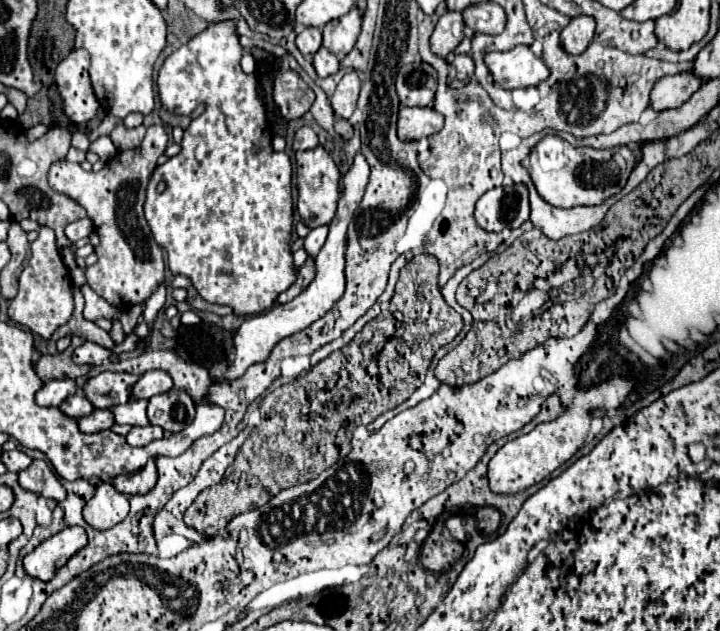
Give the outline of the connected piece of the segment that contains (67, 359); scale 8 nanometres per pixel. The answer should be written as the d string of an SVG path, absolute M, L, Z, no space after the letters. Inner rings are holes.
M73 336L71 345L64 352L44 354L34 366L34 370L42 378L42 382L50 382L50 380L56 380L56 378L78 378L78 376L84 376L90 370L90 366L74 364L72 362L72 352L85 341L81 337Z

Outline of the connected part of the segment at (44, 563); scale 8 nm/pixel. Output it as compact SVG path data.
M80 526L64 528L62 532L50 536L42 544L38 544L24 558L24 568L32 578L48 582L54 578L58 564L64 566L86 544L88 544L88 538L86 538L84 528L80 528Z

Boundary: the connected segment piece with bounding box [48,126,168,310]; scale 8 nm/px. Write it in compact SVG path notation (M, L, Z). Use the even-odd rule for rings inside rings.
M150 126L144 140L136 148L118 152L98 172L84 172L82 168L64 160L58 160L48 170L50 186L56 192L76 200L88 212L88 218L100 236L100 246L96 248L98 262L86 268L86 282L96 294L118 310L146 304L156 288L164 284L162 250L156 244L148 222L144 220L142 206L146 198L146 184L156 168L158 156L164 154L166 146L168 136L164 126Z

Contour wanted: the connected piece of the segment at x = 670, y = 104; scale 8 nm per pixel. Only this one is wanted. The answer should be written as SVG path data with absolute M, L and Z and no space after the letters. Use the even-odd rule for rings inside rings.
M692 72L664 76L652 88L650 108L654 108L656 112L668 110L668 108L680 108L700 86L702 86L702 80Z

